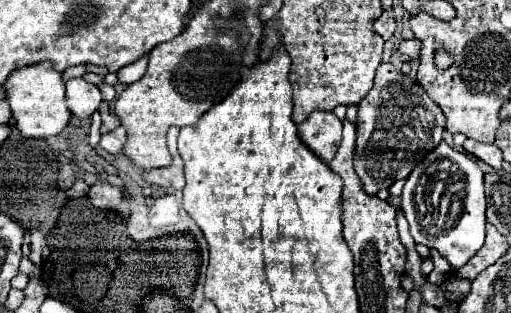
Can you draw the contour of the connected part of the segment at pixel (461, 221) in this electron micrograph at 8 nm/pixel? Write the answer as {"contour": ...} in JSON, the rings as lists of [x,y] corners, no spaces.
{"contour":[[[445,141],[427,153],[407,177],[401,193],[401,209],[409,221],[415,243],[437,249],[453,269],[465,265],[485,241],[485,193],[483,171],[465,153],[457,153]]]}

